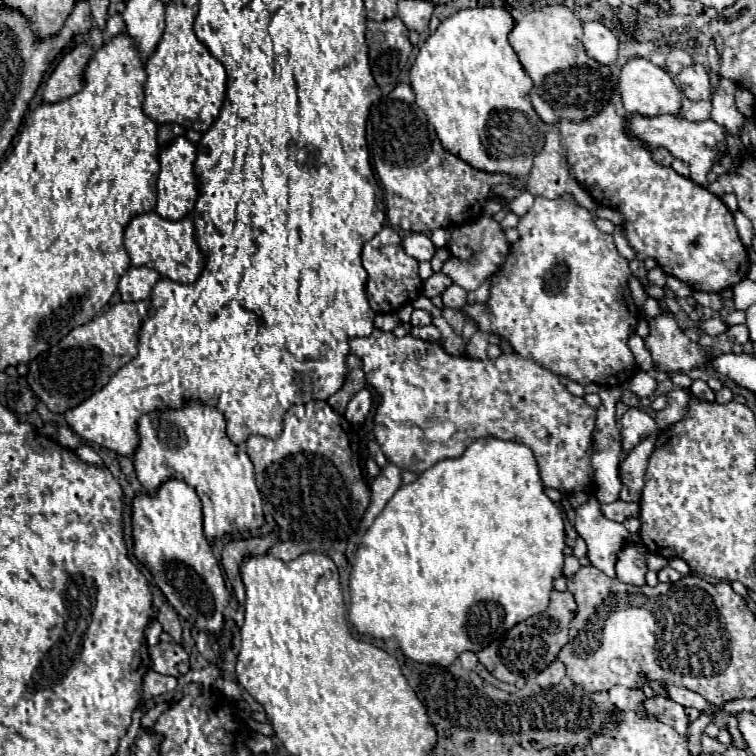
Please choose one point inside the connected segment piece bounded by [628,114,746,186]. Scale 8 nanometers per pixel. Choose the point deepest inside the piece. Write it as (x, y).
(700, 144)

